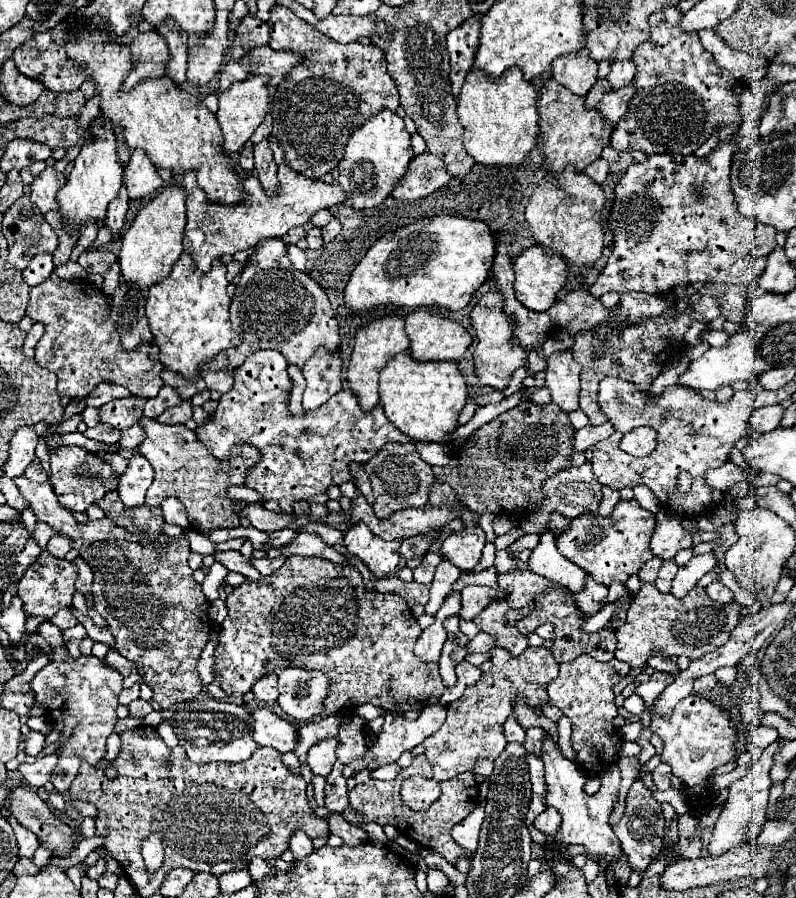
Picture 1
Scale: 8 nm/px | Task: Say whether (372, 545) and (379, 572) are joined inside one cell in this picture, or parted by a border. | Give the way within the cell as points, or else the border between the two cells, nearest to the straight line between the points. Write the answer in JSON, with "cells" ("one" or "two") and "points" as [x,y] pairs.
{"cells":"one","points":[[374,559]]}

